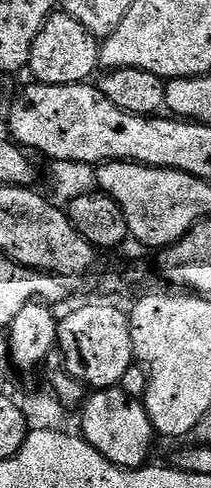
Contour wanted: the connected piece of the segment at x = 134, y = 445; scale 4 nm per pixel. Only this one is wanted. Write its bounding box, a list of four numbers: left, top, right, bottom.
[80,387,156,469]

